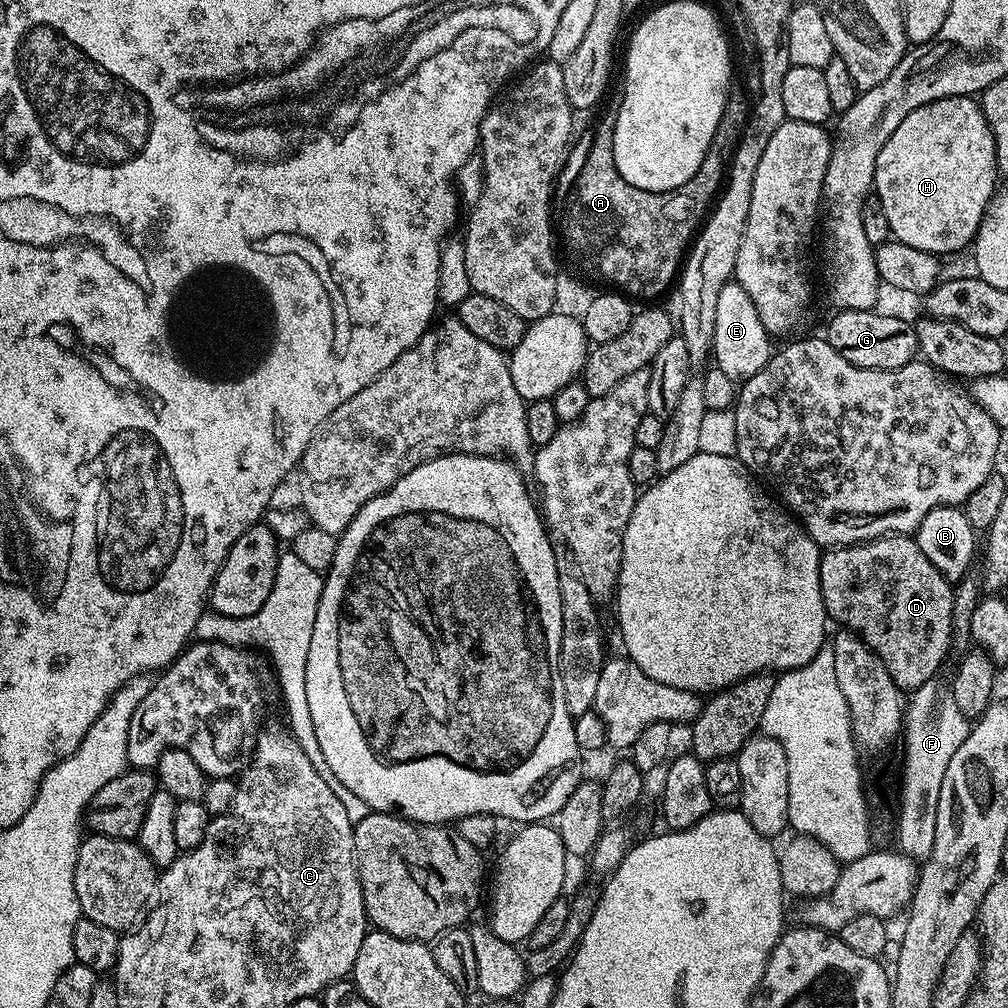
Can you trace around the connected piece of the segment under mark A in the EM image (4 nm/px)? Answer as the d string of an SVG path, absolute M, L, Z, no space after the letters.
M609 87L606 93L606 99L603 101L602 108L608 113L601 118L597 124L594 124L596 131L596 148L592 148L592 156L588 156L588 164L584 164L584 172L580 175L580 180L576 180L576 184L572 184L572 192L568 192L568 196L564 196L564 200L560 200L560 221L554 225L554 228L564 228L564 244L558 249L559 255L568 263L567 271L572 276L579 278L585 282L591 282L595 285L599 281L605 282L605 289L611 290L615 282L623 285L623 295L634 298L641 296L644 302L648 302L651 296L656 296L659 292L664 292L668 288L668 283L677 279L678 273L682 268L682 261L685 259L686 253L698 231L703 225L706 217L709 215L710 209L713 207L714 201L717 199L718 193L721 191L722 185L726 180L726 160L716 160L716 156L706 154L706 158L702 158L702 166L698 166L696 176L690 178L690 182L686 182L680 188L675 188L669 192L647 192L646 190L638 190L634 186L630 186L630 182L626 182L626 178L622 178L622 174L618 174L618 170L614 166L614 154L612 153L612 135L614 134L614 126L616 125L616 111L622 106L623 91L619 87Z

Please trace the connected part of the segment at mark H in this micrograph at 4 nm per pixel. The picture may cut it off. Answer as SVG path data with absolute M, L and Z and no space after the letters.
M951 96L918 106L918 110L902 118L898 130L890 134L876 159L874 194L882 202L882 210L886 210L891 239L906 242L906 246L914 246L914 250L945 254L960 252L965 247L965 251L975 241L984 212L997 187L994 134L986 122L979 99L971 96Z

